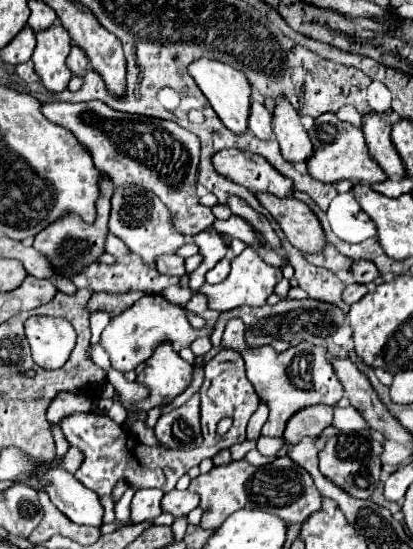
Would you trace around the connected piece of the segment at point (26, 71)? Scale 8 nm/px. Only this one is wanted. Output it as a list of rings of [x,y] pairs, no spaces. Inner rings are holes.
[[[24,63],[24,65],[16,65],[16,75],[24,81],[24,83],[32,83],[36,81],[36,73],[34,73],[34,67],[32,63]]]

